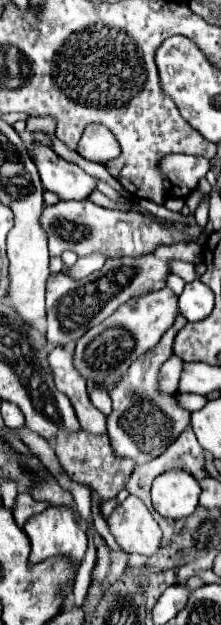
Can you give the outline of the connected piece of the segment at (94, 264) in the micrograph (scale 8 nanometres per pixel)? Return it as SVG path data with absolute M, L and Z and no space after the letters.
M95 252L95 254L91 254L91 256L79 258L79 260L75 262L75 266L65 268L65 270L67 270L73 278L85 278L87 274L91 274L91 272L99 270L99 268L105 264L105 260L107 260L107 256L105 256L105 254Z

